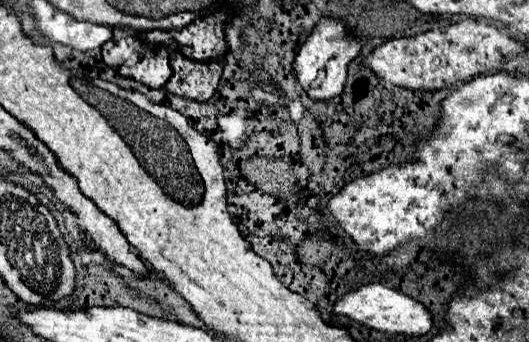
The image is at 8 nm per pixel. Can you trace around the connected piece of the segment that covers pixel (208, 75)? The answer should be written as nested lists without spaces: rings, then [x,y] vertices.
[[[170,53],[172,77],[164,85],[166,91],[196,101],[208,101],[222,77],[224,59],[220,61],[190,61],[182,53]]]

